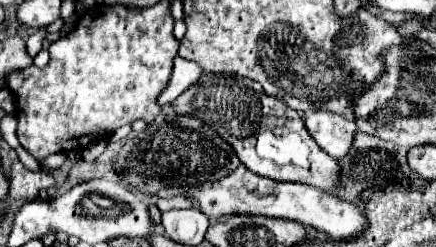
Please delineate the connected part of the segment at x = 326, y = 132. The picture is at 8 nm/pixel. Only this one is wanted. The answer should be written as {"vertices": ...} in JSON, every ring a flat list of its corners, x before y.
{"vertices":[[329,111,307,113,305,127,309,135,317,141,317,145,333,159,341,159,349,151,353,143,353,135,357,131,351,119]]}

